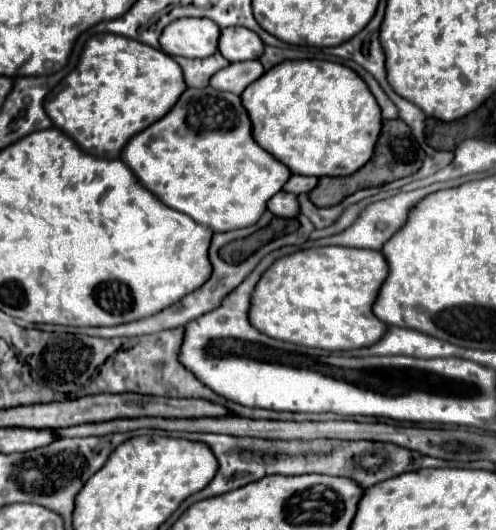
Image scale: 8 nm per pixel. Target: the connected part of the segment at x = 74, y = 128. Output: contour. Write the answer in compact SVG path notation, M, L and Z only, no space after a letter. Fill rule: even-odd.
M97 34L85 44L79 66L45 98L45 112L87 154L113 160L135 134L163 118L185 88L183 70L169 54L119 34Z

